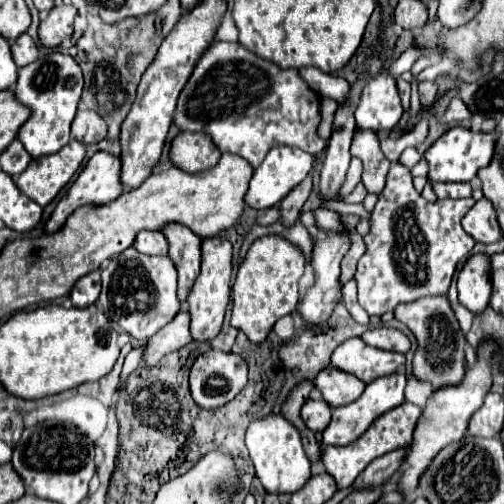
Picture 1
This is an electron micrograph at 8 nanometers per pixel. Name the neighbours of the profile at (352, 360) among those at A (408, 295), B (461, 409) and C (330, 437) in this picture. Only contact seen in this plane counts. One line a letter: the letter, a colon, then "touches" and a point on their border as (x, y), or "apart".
A: apart
B: apart
C: touches (384, 375)

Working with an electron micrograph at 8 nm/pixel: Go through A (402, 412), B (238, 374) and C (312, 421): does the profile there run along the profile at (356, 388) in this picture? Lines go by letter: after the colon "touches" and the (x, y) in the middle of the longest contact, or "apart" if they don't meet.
A: apart
B: apart
C: touches (326, 403)

